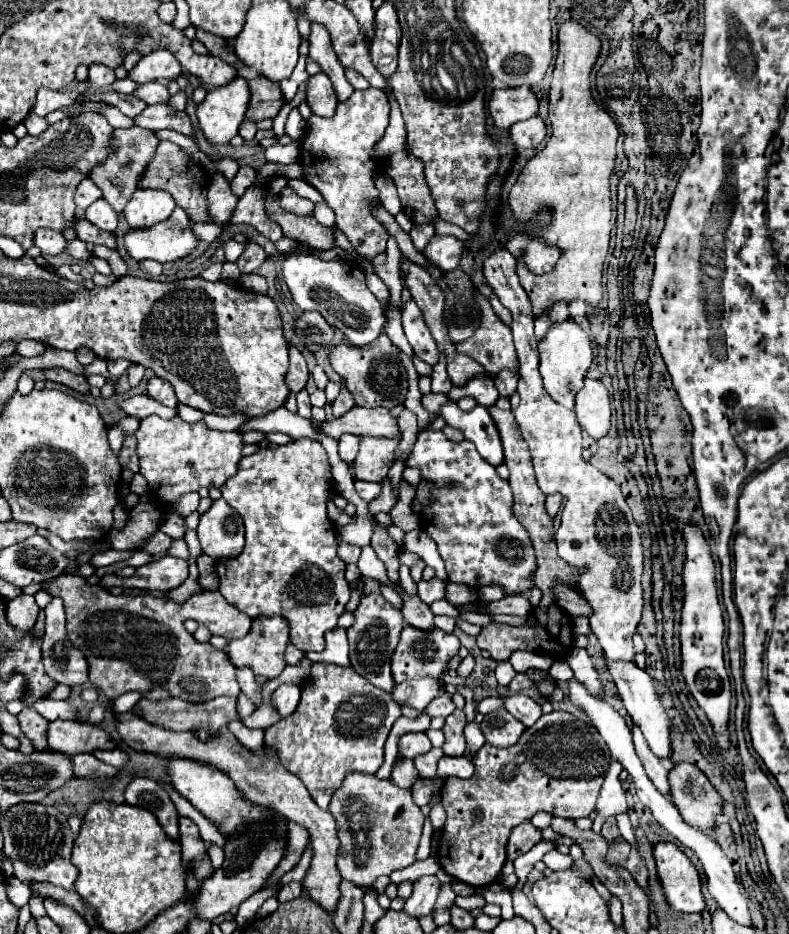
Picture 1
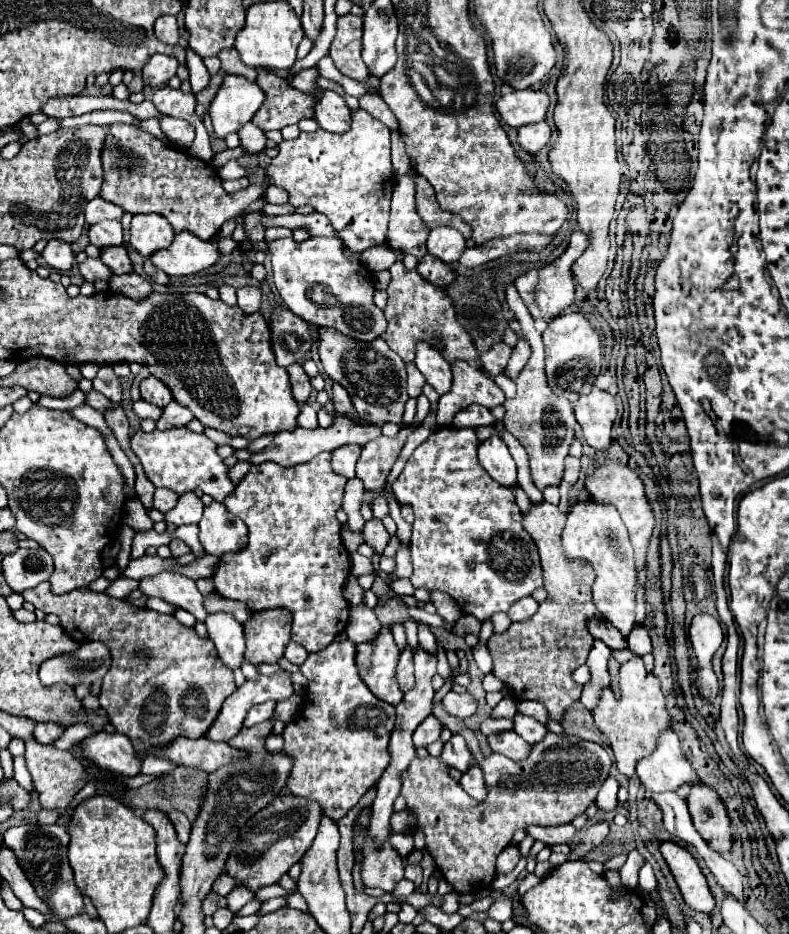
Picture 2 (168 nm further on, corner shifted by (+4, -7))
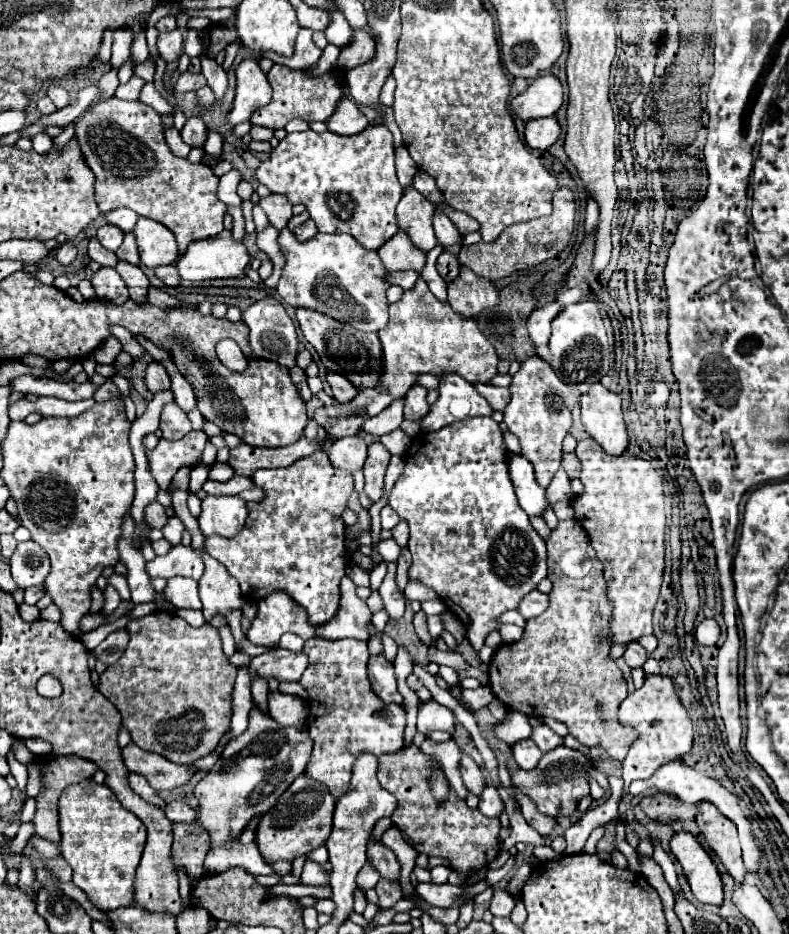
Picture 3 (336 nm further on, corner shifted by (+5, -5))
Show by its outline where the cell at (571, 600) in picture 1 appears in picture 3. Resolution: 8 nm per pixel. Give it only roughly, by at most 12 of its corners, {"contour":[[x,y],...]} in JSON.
{"contour":[[637,641],[629,643],[623,657],[631,669],[643,667],[647,651]]}

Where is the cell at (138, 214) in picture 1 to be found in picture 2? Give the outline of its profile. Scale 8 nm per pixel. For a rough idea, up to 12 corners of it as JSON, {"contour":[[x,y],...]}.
{"contour":[[132,215],[130,245],[144,257],[172,243],[164,215]]}

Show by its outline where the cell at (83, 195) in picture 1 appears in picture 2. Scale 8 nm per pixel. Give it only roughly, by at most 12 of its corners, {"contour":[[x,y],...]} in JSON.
{"contour":[[104,199],[88,201],[86,223],[120,219],[122,207]]}

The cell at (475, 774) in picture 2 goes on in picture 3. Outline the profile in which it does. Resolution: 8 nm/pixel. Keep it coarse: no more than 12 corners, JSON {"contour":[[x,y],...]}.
{"contour":[[487,785],[479,797],[485,817],[501,817],[503,801],[497,789]]}

